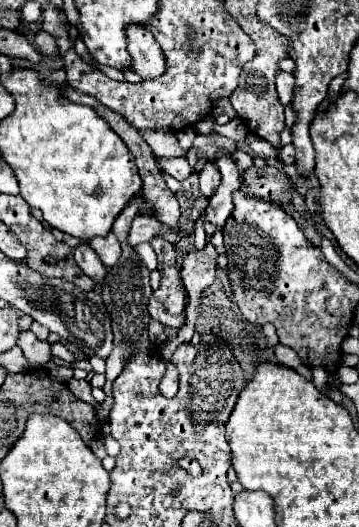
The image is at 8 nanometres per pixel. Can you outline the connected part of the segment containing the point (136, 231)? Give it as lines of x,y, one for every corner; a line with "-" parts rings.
200,196
200,198
196,200
196,204
194,204
192,214
188,216
186,228
178,228
178,230
168,228
168,226
164,226
162,222
154,220
154,218
150,218
150,216
136,216
134,222
132,222
128,240
132,240
134,248
136,248
140,242
150,242
150,240
156,238
156,236
168,240
170,244
178,244
182,238
186,238
186,236
190,236
190,234
194,232
194,224
196,224
198,216
202,214
202,210
206,210
206,204
208,204
208,202
210,202
210,200
206,200
204,196

